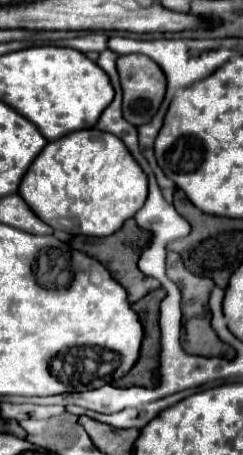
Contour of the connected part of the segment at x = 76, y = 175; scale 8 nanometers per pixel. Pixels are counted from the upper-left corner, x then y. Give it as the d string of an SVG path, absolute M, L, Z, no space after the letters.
M88 128L48 142L46 150L30 164L18 194L54 230L102 238L120 230L142 208L148 196L148 180L114 134Z

